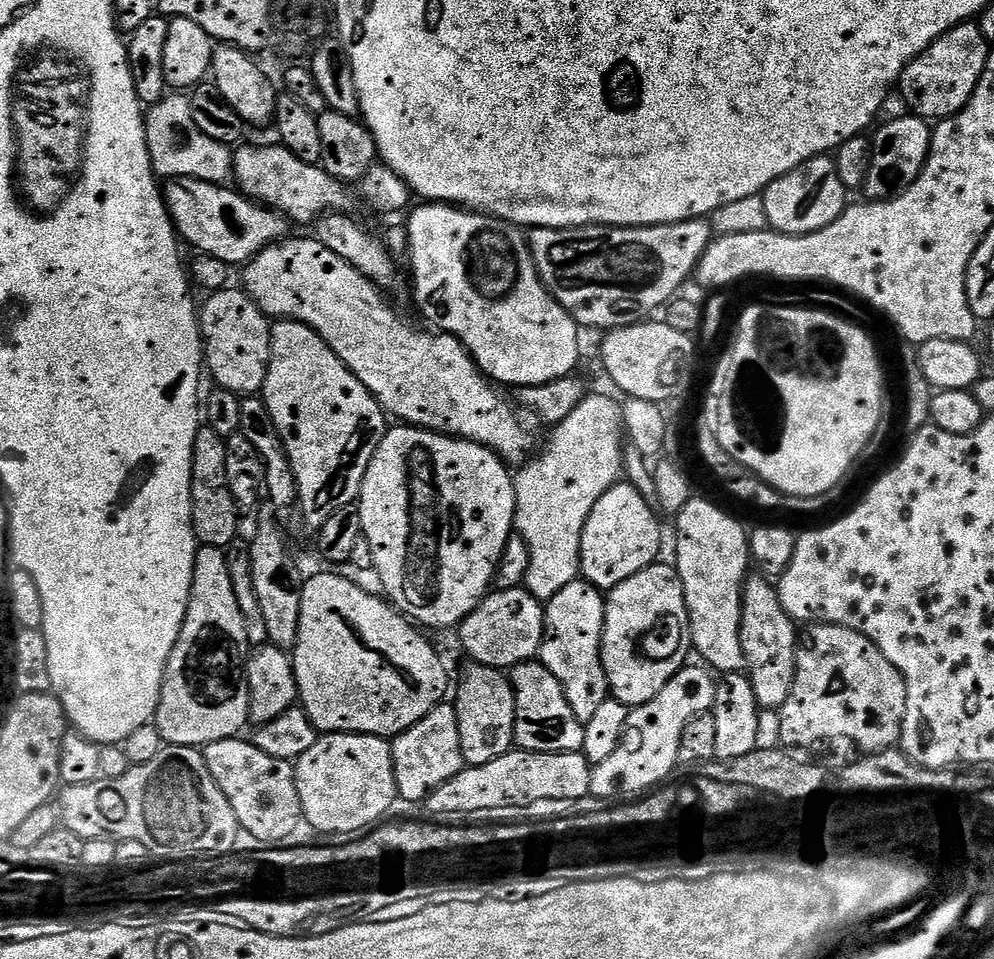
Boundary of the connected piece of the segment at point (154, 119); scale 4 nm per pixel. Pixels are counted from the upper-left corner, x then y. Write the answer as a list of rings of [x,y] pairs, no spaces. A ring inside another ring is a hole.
[[[168,94],[157,104],[151,105],[144,118],[144,129],[152,171],[157,177],[194,178],[211,184],[220,184],[227,181],[224,180],[227,176],[229,179],[233,175],[233,149],[222,142],[214,142],[214,138],[202,134],[202,130],[194,126],[187,95]]]

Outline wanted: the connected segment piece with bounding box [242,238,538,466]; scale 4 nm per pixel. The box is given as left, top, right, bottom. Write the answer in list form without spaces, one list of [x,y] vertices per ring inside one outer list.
[[[285,238],[278,244],[271,244],[268,248],[258,253],[254,259],[249,260],[243,265],[244,284],[242,283],[243,291],[247,292],[250,299],[264,311],[264,315],[276,320],[296,320],[299,324],[310,326],[315,332],[320,335],[326,342],[326,346],[330,346],[330,350],[334,350],[334,354],[338,354],[341,362],[356,375],[358,382],[362,382],[362,386],[366,386],[366,390],[384,409],[389,417],[395,418],[397,421],[403,422],[405,425],[414,428],[427,428],[429,432],[439,432],[445,436],[455,436],[462,440],[469,440],[475,444],[481,444],[483,448],[489,448],[490,451],[496,453],[505,464],[509,466],[520,466],[525,463],[537,451],[538,443],[532,437],[532,432],[526,425],[520,421],[521,413],[515,407],[511,408],[498,393],[494,387],[493,381],[489,380],[483,372],[477,368],[472,357],[468,355],[459,340],[447,334],[433,334],[431,331],[419,332],[416,328],[411,328],[390,305],[384,301],[385,293],[381,291],[377,285],[371,280],[366,279],[354,266],[350,266],[342,258],[338,258],[338,254],[334,254],[334,250],[326,250],[326,246],[322,246],[322,242],[318,242],[314,238],[308,240],[292,240],[293,238]]]

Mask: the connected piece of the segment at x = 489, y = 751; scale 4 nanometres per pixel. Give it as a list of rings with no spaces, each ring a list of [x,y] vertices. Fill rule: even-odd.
[[[465,663],[460,681],[455,681],[454,707],[458,714],[458,734],[462,737],[462,758],[465,765],[482,766],[513,751],[516,738],[516,695],[511,679],[501,669]]]

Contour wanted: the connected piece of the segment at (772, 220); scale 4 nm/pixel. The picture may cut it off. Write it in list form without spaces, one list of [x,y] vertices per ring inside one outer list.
[[[831,155],[816,156],[810,162],[802,162],[790,174],[782,174],[762,193],[766,202],[768,227],[784,236],[805,236],[830,226],[844,213],[846,190],[842,178],[838,178],[836,161]]]

